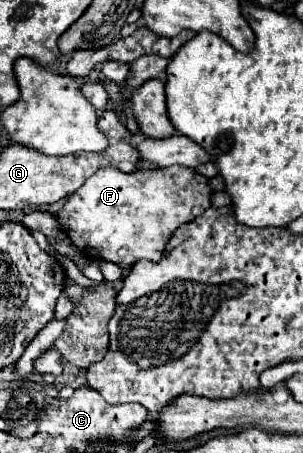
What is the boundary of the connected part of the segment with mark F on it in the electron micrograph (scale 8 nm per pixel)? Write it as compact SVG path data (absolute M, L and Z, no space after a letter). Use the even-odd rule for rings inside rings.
M184 165L134 173L104 167L68 197L54 217L84 257L112 261L128 273L140 259L160 261L174 231L200 217L212 205L212 193L210 179Z

